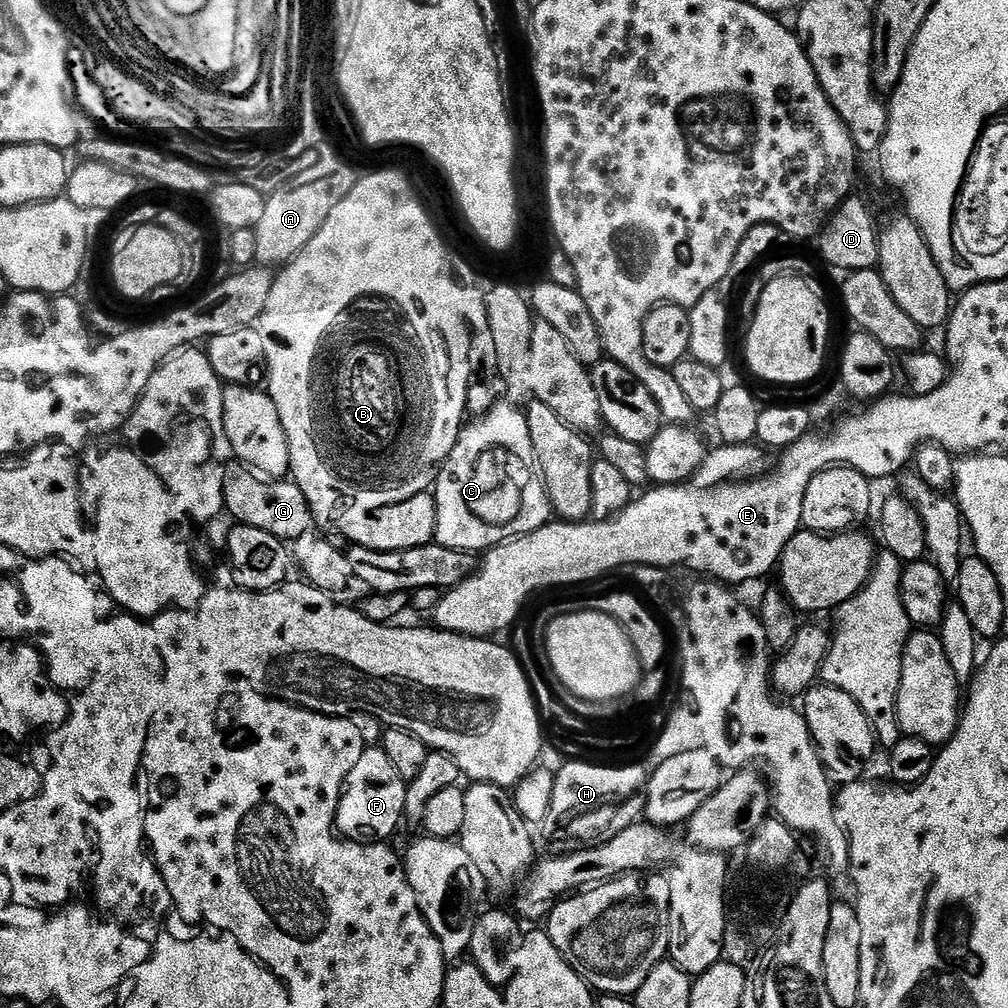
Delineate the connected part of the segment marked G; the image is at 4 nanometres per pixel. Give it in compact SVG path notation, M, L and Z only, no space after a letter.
M239 458L229 460L226 466L226 478L224 479L224 507L227 515L233 516L233 521L249 524L258 530L266 530L266 534L274 534L279 540L295 542L304 535L311 533L314 528L314 519L311 508L308 505L306 494L291 478L277 478L262 470L252 468Z

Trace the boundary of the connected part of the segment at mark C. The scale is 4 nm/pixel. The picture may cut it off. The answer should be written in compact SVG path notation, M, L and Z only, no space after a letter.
M497 402L484 416L475 417L471 421L473 424L465 423L460 429L457 438L460 448L454 446L456 452L450 450L440 466L434 485L438 510L435 543L459 552L480 554L498 544L506 544L517 536L530 534L553 519L552 499L536 466L528 418L521 409L519 412L516 408L519 407L512 402Z

